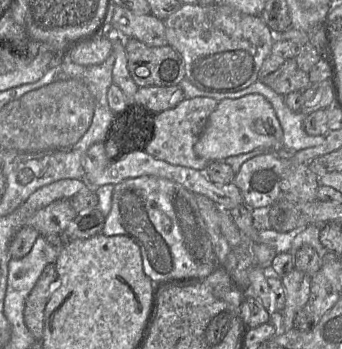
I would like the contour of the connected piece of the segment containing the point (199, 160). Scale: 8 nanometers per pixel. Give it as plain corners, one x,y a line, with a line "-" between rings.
209,97
185,98
174,108
157,112
153,121
154,137
147,143
146,153
172,165
204,171
209,161
195,153
194,145
217,105
218,101

